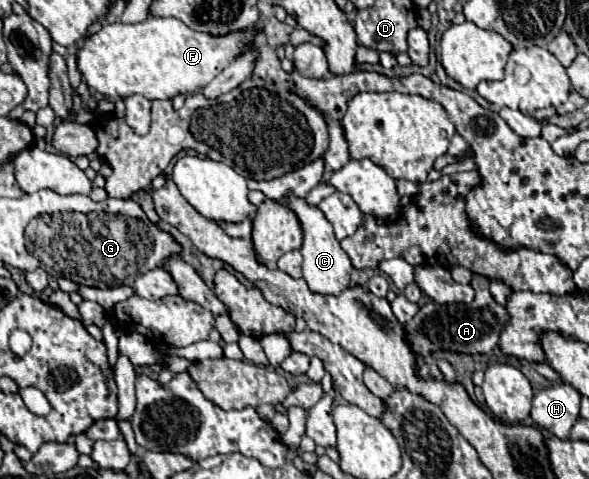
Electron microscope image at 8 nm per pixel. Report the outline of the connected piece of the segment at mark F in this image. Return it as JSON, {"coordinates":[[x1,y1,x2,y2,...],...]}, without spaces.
{"coordinates":[[149,16,147,20,139,24,123,24,123,22,113,22,105,24,99,32,87,36,75,56,77,56,77,68,83,76,83,82,101,92,107,98,127,98,131,94,143,94,149,100,165,100,173,98,177,94,189,94,201,90,205,84,209,84,227,64,233,60,233,56,241,54,247,44,241,42,241,36,245,32,233,32,229,36,209,36,203,32,193,32,181,20,177,18,153,18]]}

